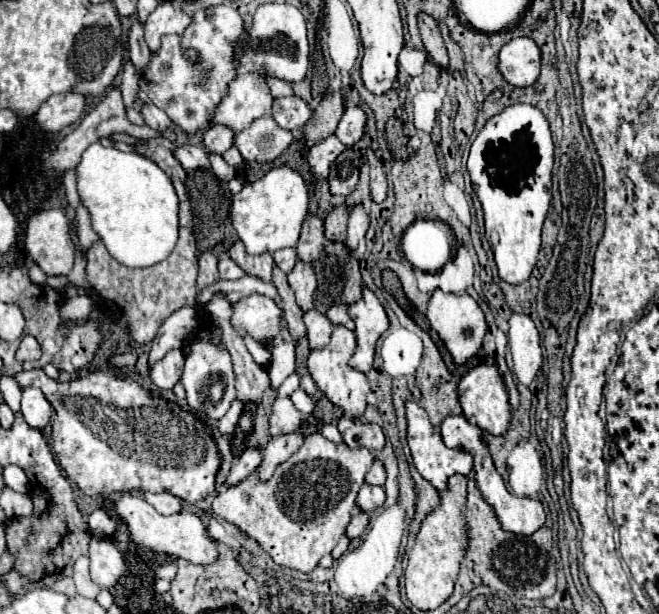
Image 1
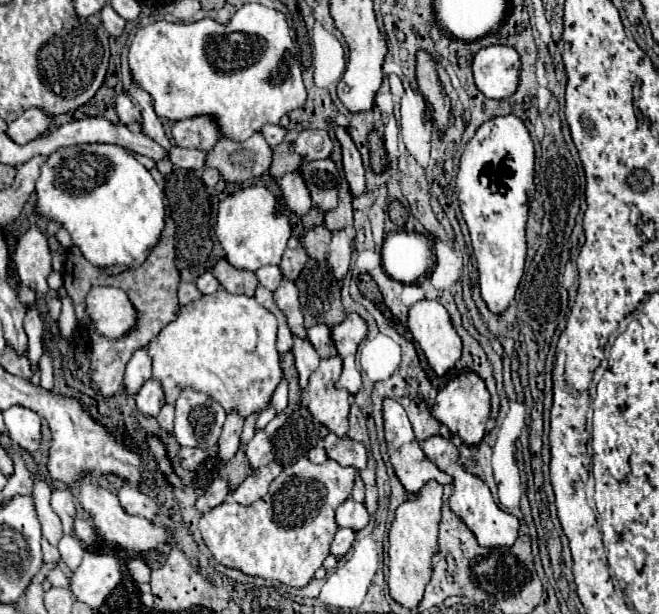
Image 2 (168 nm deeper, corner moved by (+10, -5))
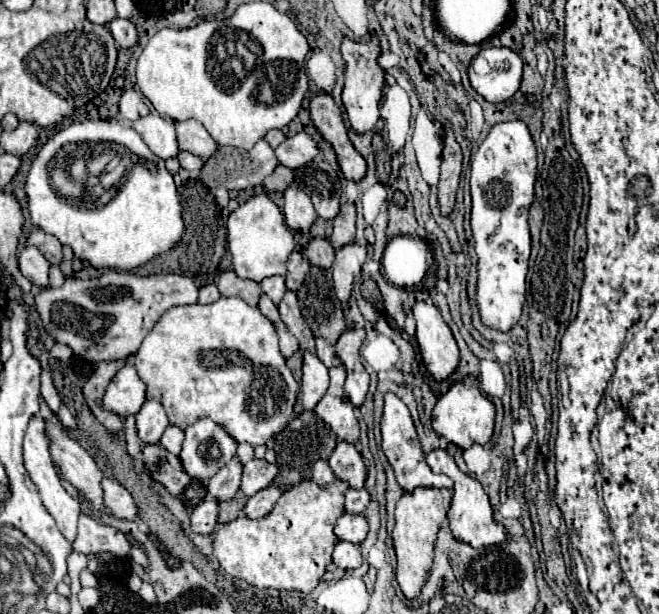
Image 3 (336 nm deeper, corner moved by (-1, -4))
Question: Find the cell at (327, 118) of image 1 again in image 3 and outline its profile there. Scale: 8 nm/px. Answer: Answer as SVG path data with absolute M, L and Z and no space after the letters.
M279 164L279 166L275 168L275 172L263 180L263 188L283 192L283 190L293 182L293 178L295 178L293 170L287 168L287 166L281 166L281 164Z

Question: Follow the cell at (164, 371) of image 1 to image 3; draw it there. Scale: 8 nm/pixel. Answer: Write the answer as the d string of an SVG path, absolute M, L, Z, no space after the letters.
M147 400L143 404L143 408L137 412L137 432L139 432L139 438L143 442L149 442L149 444L155 444L159 442L163 430L167 428L169 424L169 418L161 406L161 402L157 400Z

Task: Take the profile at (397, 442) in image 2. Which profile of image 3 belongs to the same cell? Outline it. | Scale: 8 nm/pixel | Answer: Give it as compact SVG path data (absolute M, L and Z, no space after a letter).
M385 394L385 410L383 410L383 420L381 420L381 436L383 436L383 452L389 458L397 482L405 492L413 492L419 486L433 486L433 488L453 488L451 478L445 474L435 474L421 450L421 442L413 424L413 418L409 414L409 408L395 396L395 394Z

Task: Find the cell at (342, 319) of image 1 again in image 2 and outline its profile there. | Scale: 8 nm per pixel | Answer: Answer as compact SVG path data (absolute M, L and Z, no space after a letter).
M314 325L308 329L308 341L312 343L312 347L316 347L316 353L320 355L320 359L328 359L332 355L336 355L336 349L332 345L330 339L330 329L326 325Z

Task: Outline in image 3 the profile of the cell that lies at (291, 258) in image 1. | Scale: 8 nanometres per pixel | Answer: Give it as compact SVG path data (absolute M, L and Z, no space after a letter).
M269 276L261 282L261 290L275 302L279 304L283 294L287 292L287 286L285 286L285 278L283 276Z

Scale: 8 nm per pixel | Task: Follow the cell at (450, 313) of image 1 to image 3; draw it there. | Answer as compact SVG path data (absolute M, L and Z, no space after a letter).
M417 302L413 306L413 316L417 320L417 342L423 364L435 380L449 378L459 364L459 348L441 310L433 302Z

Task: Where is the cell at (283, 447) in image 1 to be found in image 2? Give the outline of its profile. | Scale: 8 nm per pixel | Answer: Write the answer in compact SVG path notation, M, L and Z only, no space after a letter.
M272 461L270 465L252 471L246 481L232 493L232 499L240 505L252 505L256 499L262 499L268 493L268 487L272 483L272 479L276 479L276 475L280 475L282 467Z

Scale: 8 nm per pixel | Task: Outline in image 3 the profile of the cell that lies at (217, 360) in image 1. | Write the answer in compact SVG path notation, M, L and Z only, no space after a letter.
M201 416L197 422L185 428L179 458L191 478L209 480L233 458L235 450L235 438L209 416Z

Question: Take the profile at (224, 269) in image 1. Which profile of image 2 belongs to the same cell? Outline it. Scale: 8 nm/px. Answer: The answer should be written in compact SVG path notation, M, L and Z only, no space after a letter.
M206 271L204 275L200 275L200 277L196 279L196 287L198 287L198 291L200 291L202 295L210 295L210 293L216 293L216 291L220 289L218 281L214 279L214 275L212 275L210 271Z

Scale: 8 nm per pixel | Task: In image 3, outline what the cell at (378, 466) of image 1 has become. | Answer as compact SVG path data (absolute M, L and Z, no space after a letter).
M349 488L347 490L347 498L345 498L345 510L361 514L369 506L369 502L371 502L371 496L369 496L369 492L365 488L361 488L361 490Z

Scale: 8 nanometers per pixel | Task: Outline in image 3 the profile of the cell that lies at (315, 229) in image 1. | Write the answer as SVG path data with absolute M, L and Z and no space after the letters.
M297 250L291 252L289 262L287 262L287 276L285 276L287 288L297 292L301 288L305 276L307 276L307 272L309 272L309 268L311 268L311 264L309 264L309 260L301 252L297 252Z

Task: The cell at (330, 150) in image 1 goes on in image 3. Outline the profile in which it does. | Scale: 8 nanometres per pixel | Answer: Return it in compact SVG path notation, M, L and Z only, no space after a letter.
M291 184L285 192L285 204L283 204L283 216L289 228L307 232L311 224L317 218L317 212L313 208L311 198L295 184Z

